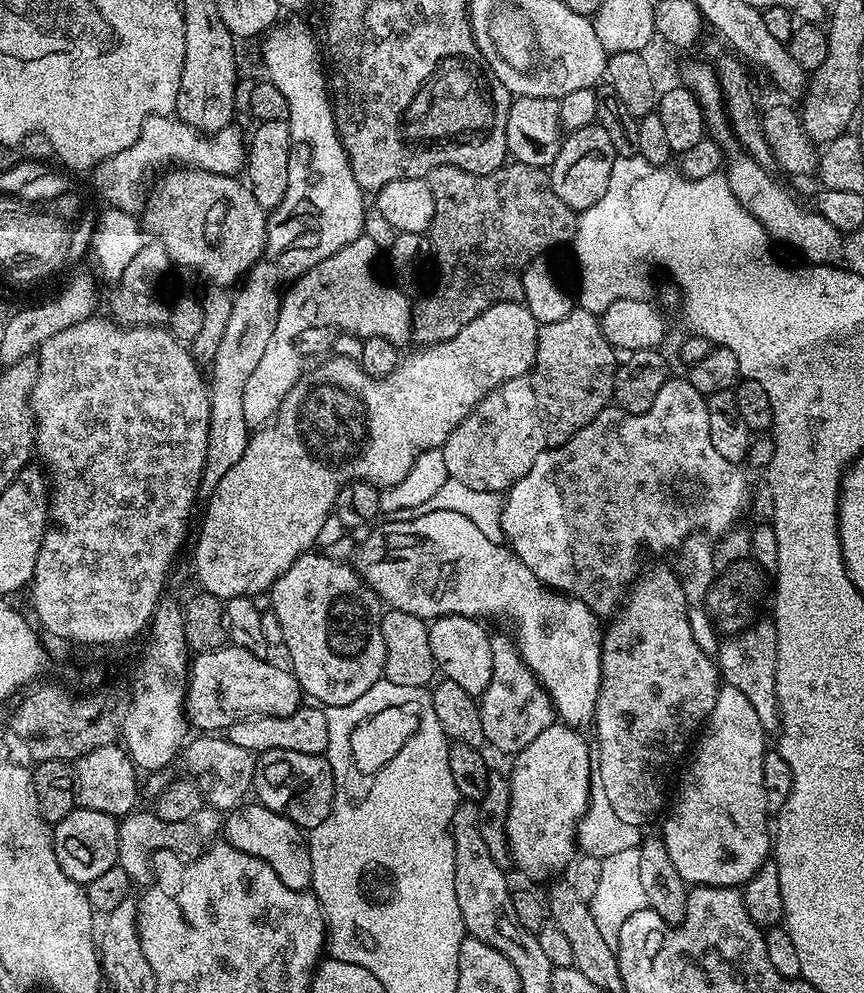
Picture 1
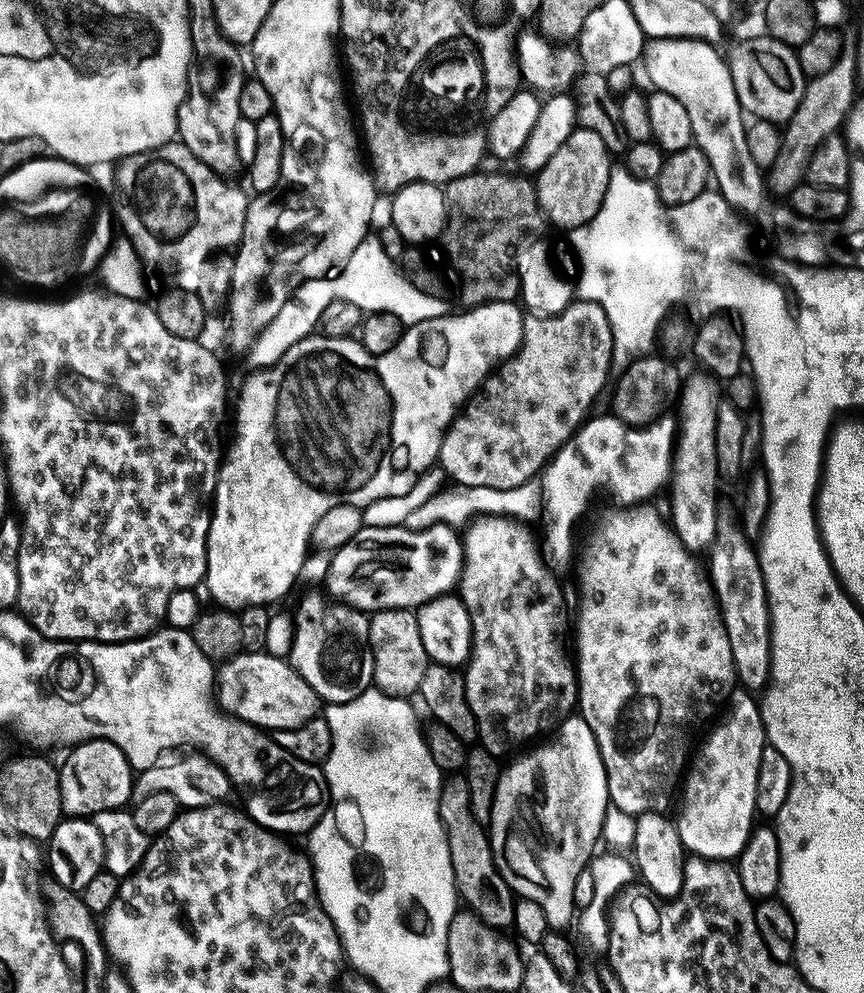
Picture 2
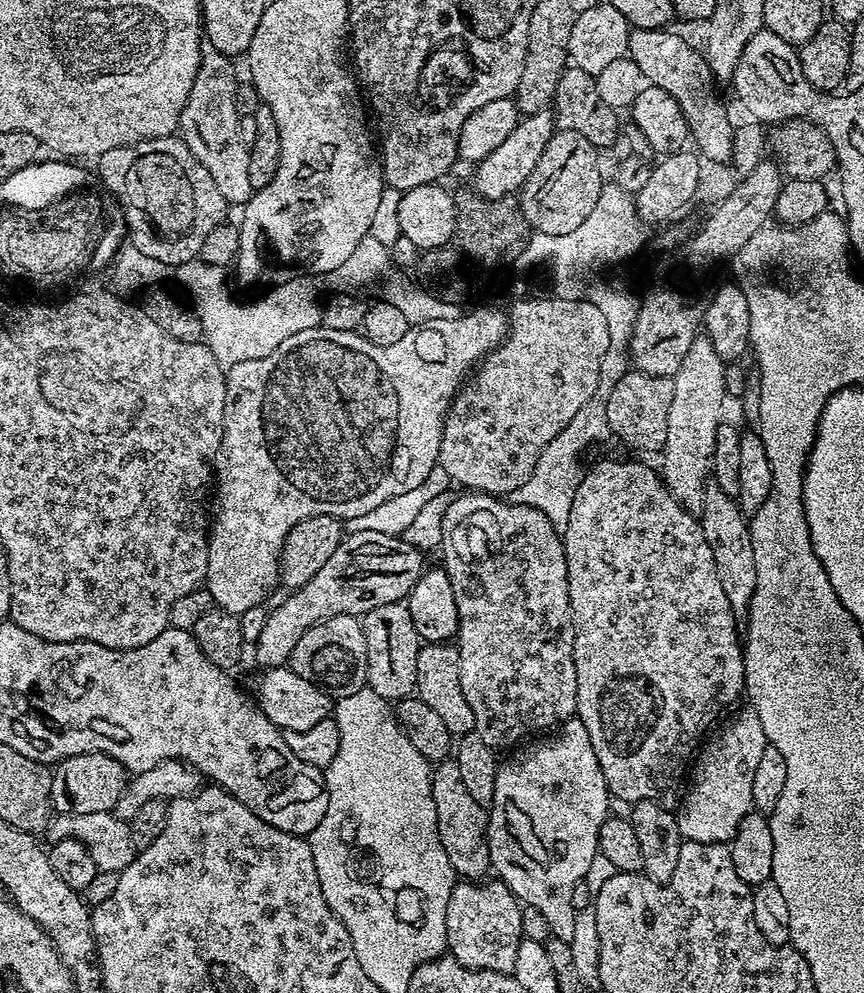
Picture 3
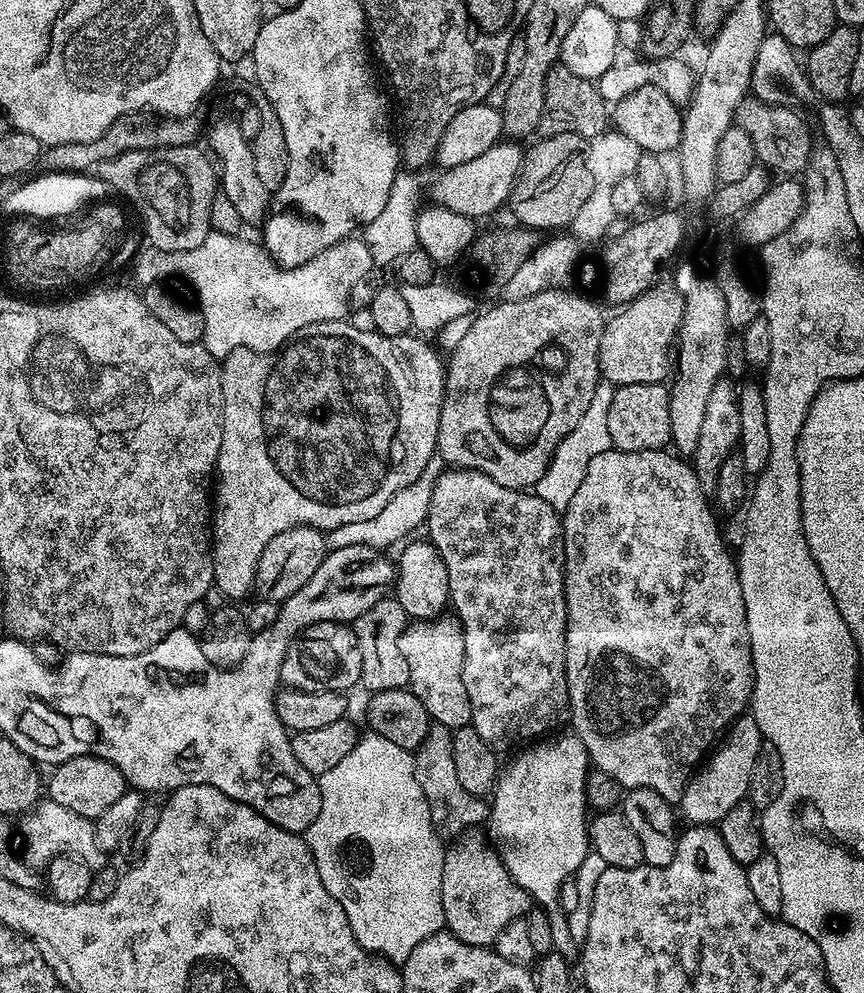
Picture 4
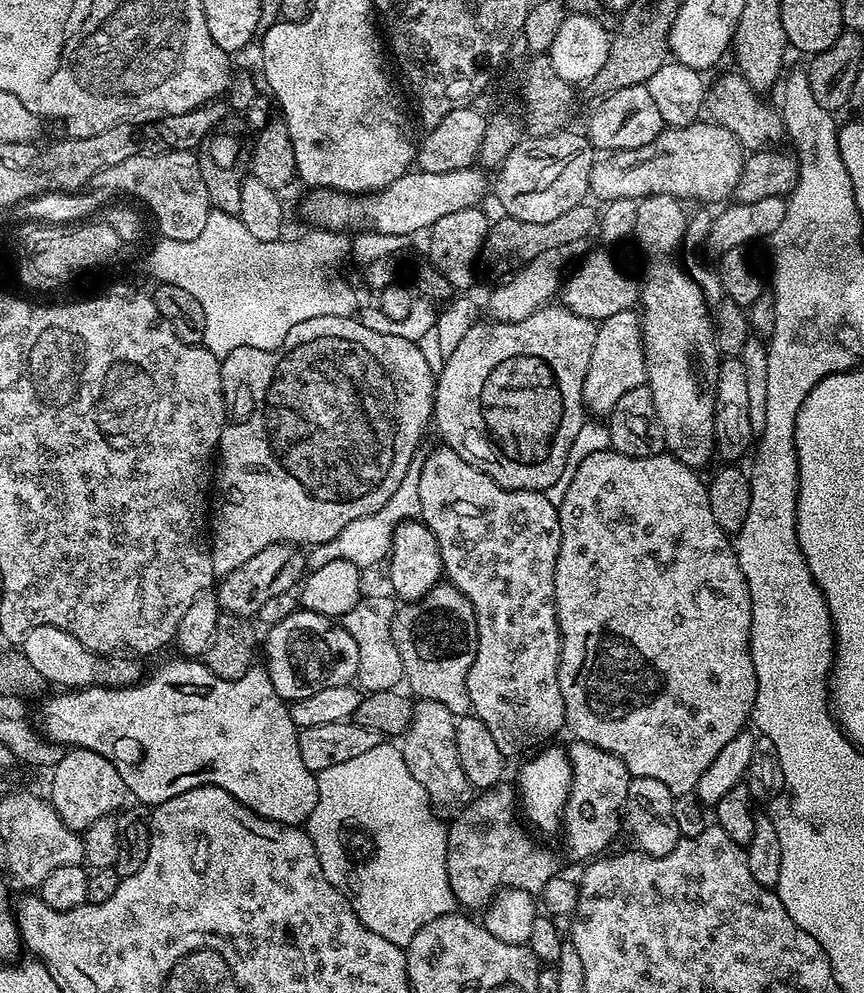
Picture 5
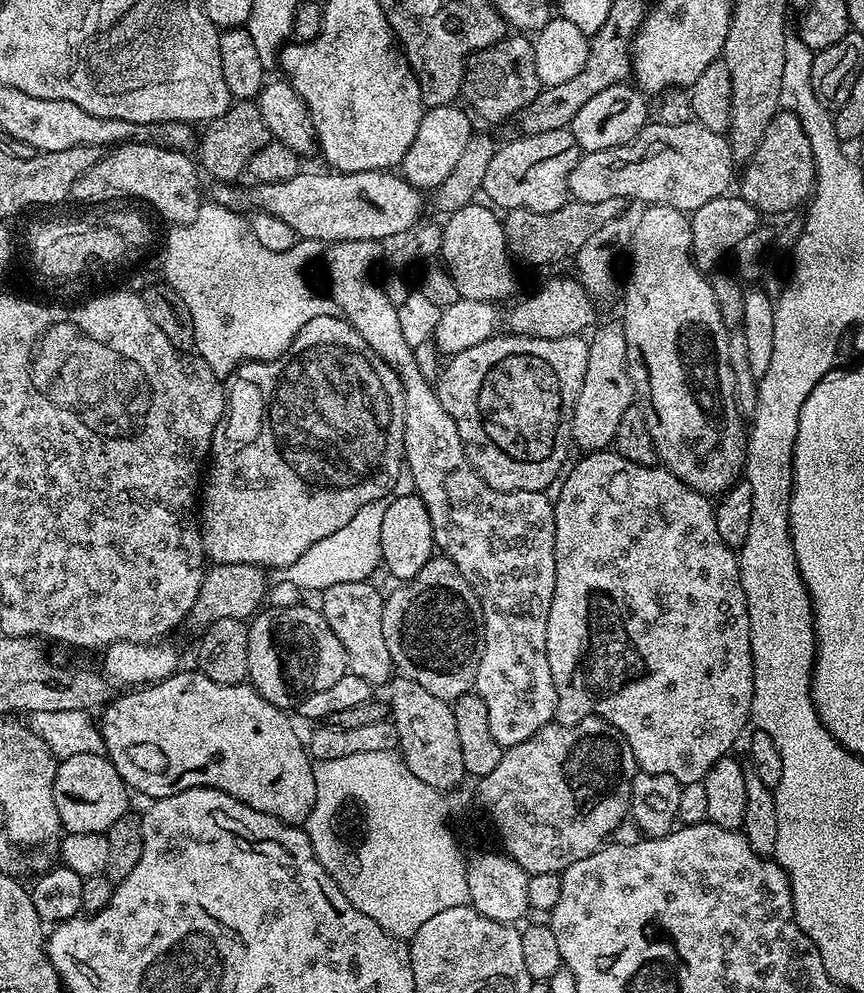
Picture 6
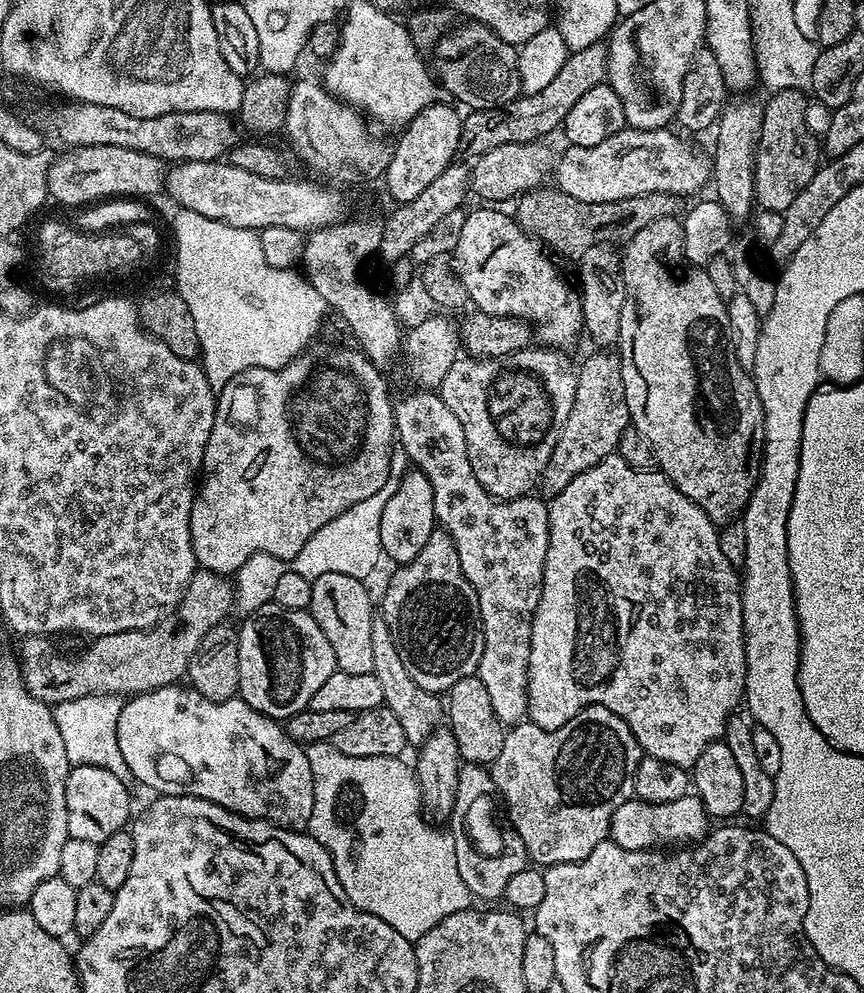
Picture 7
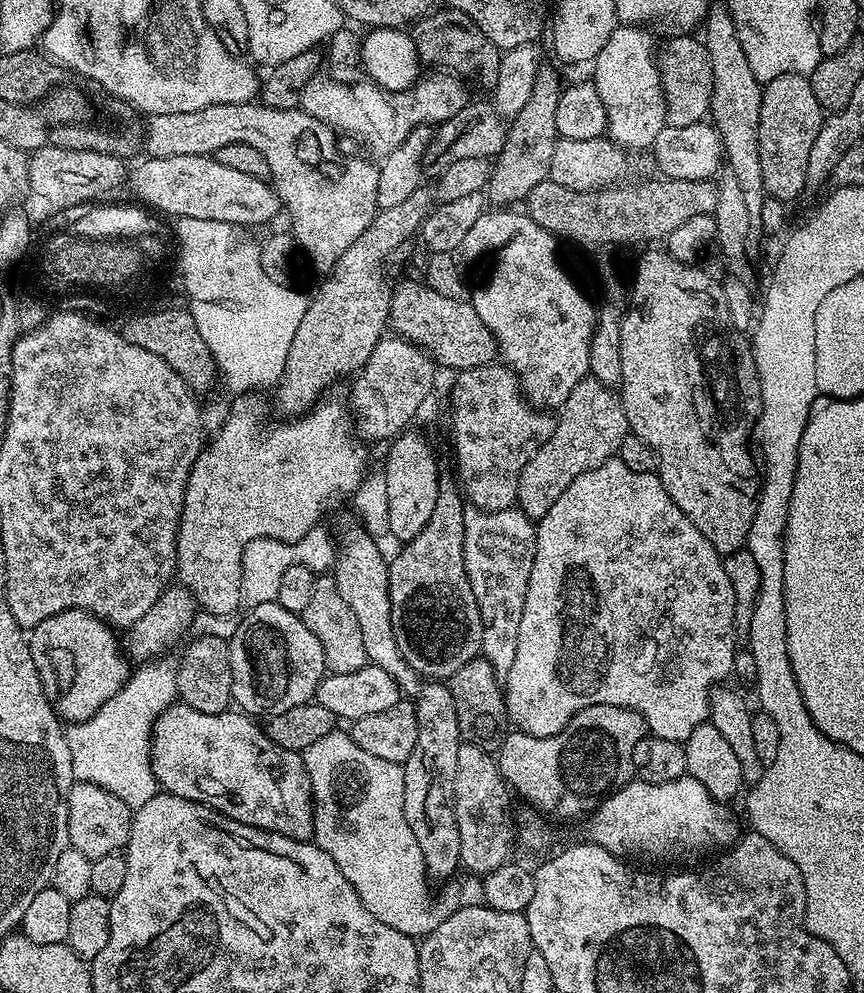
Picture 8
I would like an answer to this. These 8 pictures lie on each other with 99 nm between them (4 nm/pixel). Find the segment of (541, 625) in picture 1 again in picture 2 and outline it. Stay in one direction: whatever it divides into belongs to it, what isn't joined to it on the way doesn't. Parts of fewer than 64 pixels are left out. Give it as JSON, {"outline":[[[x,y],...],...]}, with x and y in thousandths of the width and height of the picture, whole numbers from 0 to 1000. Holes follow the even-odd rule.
{"outline":[[[506,527],[491,534],[466,530],[420,530],[395,552],[383,557],[375,588],[385,605],[414,612],[422,618],[471,612],[480,614],[494,604],[517,600],[531,589],[532,575],[537,573],[537,545],[534,537],[522,527]]]}

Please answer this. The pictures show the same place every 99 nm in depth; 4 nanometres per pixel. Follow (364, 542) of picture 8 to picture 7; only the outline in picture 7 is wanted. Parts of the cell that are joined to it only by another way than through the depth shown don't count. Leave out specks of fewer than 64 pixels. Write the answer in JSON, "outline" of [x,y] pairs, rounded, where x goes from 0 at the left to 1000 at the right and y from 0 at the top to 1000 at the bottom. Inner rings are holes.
{"outline":[[[442,622],[432,623],[428,630],[428,660],[433,662],[431,680],[438,683],[442,690],[444,709],[456,715],[461,727],[465,727],[465,735],[470,738],[473,750],[492,749],[498,739],[512,729],[512,705],[503,697],[488,695],[479,683],[475,683],[475,675],[465,668],[461,655],[456,655],[456,642],[451,642],[451,634]]]}

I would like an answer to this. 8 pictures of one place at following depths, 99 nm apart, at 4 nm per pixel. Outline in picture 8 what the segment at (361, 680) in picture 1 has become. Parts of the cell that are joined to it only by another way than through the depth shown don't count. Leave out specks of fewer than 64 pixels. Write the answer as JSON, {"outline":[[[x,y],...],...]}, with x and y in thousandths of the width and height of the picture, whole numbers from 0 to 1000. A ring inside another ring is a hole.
{"outline":[[[318,604],[291,609],[286,615],[264,645],[269,704],[272,712],[293,723],[309,723],[336,715],[336,711],[358,708],[366,700],[366,692],[377,680],[373,647],[363,642],[359,630],[354,630],[351,619],[331,614]]]}

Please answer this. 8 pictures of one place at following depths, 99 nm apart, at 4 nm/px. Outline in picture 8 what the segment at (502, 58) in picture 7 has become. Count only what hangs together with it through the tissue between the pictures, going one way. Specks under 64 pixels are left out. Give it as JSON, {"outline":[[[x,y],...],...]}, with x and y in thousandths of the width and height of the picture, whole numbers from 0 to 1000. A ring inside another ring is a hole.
{"outline":[[[510,8],[494,16],[487,16],[476,25],[475,35],[481,53],[486,56],[487,65],[521,73],[534,79],[551,77],[556,85],[573,86],[581,55],[580,49],[566,42],[556,27],[529,8]]]}

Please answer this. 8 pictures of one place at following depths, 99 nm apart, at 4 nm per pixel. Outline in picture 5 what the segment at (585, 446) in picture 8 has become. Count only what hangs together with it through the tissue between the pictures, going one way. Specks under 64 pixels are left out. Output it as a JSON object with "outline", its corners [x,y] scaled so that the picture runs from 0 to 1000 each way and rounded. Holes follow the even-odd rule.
{"outline":[[[735,313],[709,316],[693,323],[688,340],[688,356],[683,356],[683,369],[678,373],[678,385],[674,389],[676,410],[682,416],[703,417],[725,397],[725,393],[742,390],[750,382],[750,370],[745,360],[745,332],[743,322]]]}

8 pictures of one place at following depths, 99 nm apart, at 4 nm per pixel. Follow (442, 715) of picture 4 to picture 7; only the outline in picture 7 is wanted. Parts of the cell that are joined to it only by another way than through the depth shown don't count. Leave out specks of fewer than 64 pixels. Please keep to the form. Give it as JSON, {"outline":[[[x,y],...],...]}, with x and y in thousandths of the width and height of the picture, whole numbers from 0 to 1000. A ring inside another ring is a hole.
{"outline":[[[513,534],[498,538],[493,550],[475,566],[462,569],[458,577],[449,584],[444,592],[444,605],[439,605],[439,619],[451,634],[451,642],[456,642],[456,655],[465,663],[470,675],[475,675],[475,683],[488,691],[488,695],[506,699],[517,698],[525,687],[535,687],[535,683],[552,680],[558,663],[560,635],[558,622],[553,614],[553,598],[549,598],[549,590],[535,578],[535,566],[530,566],[530,554]]]}

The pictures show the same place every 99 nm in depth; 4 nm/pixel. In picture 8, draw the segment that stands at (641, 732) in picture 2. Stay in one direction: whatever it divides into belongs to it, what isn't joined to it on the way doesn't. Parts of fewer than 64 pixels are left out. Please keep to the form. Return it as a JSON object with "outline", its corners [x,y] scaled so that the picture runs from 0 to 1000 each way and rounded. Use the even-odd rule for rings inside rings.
{"outline":[[[715,461],[703,463],[688,473],[678,473],[678,477],[669,477],[669,481],[650,493],[650,502],[637,510],[637,518],[620,528],[618,574],[613,574],[609,610],[604,610],[604,626],[600,630],[600,659],[595,663],[595,671],[590,671],[582,694],[589,726],[611,741],[640,741],[674,715],[700,709],[720,711],[743,719],[749,736],[756,741],[775,747],[794,746],[808,731],[819,725],[825,693],[848,680],[847,672],[854,656],[852,648],[852,603],[833,556],[826,554],[826,550],[817,546],[817,538],[813,538],[813,534],[808,534],[808,530],[803,530],[789,514],[785,514],[780,502],[771,497],[771,489],[766,489],[759,475],[729,473],[729,469]]]}

